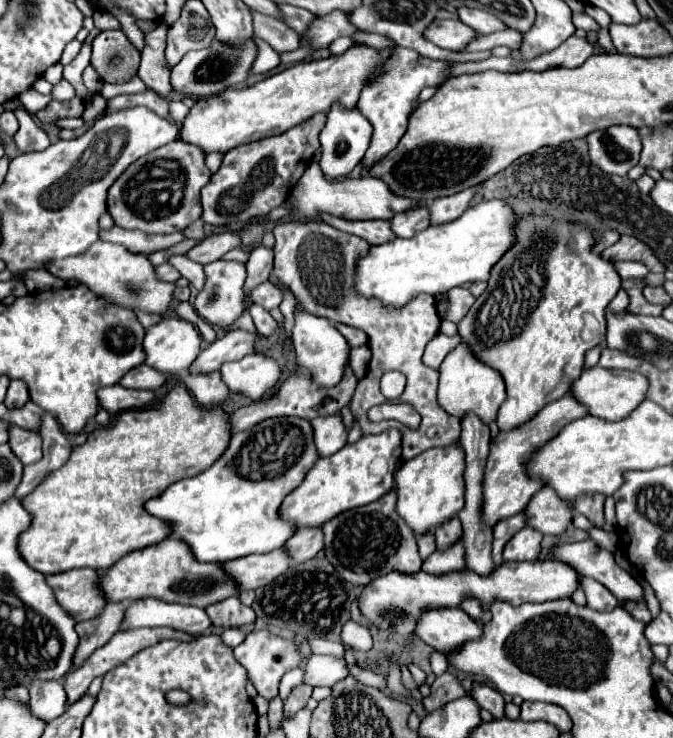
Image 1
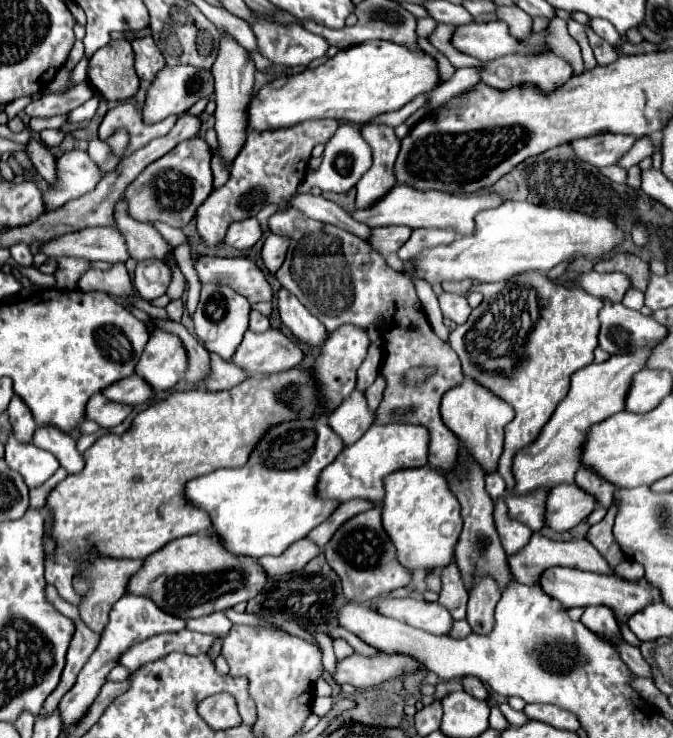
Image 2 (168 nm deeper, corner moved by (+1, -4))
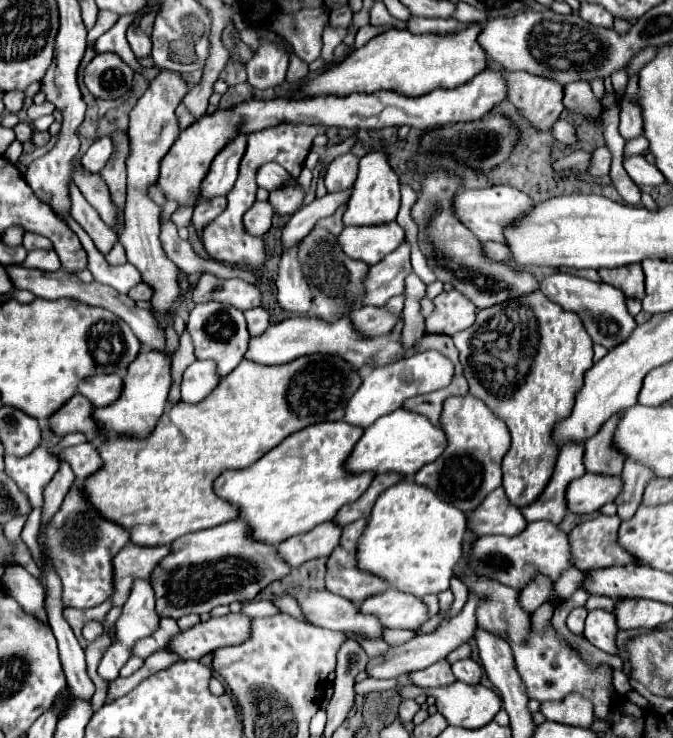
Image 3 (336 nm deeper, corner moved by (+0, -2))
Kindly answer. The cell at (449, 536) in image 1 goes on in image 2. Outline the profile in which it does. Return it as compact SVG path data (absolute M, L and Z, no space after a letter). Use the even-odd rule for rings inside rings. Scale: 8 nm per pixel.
M454 562L448 568L444 568L444 572L442 572L442 592L440 592L438 602L452 614L454 620L466 618L468 592L464 588L464 582L462 582Z

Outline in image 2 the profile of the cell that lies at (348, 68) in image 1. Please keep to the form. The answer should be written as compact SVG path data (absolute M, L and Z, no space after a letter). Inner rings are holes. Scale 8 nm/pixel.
M370 40L340 50L314 70L282 76L252 98L248 106L250 130L278 130L314 118L336 118L364 124L370 118L400 110L418 94L428 94L440 84L438 62L424 50L410 50L390 40Z

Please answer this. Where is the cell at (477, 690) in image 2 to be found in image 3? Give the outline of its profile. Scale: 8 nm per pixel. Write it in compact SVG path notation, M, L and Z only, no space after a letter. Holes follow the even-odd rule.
M465 658L465 660L457 660L453 666L453 674L455 674L455 678L459 680L459 682L465 682L465 684L479 684L479 680L481 680L481 676L483 676L483 670L481 670L481 666L475 662L475 660L471 660L471 658Z

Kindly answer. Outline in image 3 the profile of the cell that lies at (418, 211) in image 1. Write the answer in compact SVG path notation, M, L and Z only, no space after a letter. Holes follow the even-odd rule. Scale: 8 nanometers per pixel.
M393 220L375 226L347 226L339 234L339 244L347 256L355 260L365 260L371 266L393 252L403 240L403 228Z

